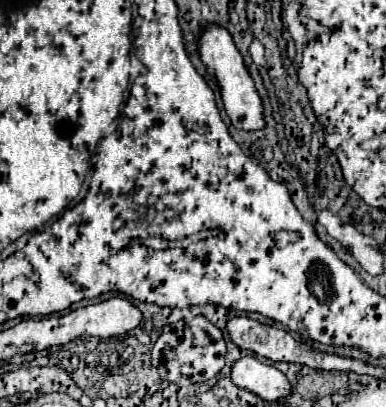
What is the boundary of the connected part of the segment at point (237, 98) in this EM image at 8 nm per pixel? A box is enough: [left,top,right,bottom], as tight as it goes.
[199,27,265,131]

